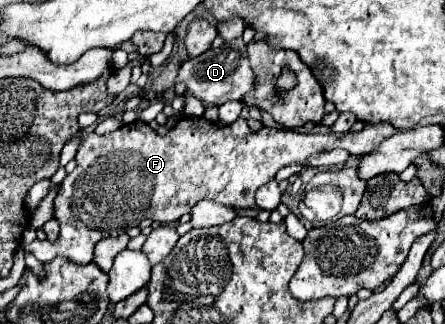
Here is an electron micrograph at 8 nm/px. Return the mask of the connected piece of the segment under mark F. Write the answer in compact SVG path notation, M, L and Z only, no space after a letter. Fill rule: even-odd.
M182 118L178 124L166 134L160 136L144 122L132 122L124 124L122 128L98 136L96 132L88 134L76 152L76 168L72 174L64 178L60 184L60 190L54 198L54 216L60 222L60 234L56 242L34 240L30 244L23 244L26 252L32 252L38 262L50 262L58 256L68 258L76 264L88 264L92 260L94 244L106 236L114 236L120 232L126 232L132 226L138 226L144 218L170 224L176 222L180 216L188 214L192 206L196 206L200 200L212 200L222 206L232 208L252 208L254 194L260 186L268 184L276 172L290 164L304 166L306 160L314 154L320 154L320 150L334 150L344 148L354 156L370 154L382 140L402 132L400 128L380 122L380 124L366 124L360 132L346 132L342 138L330 134L306 134L306 132L294 132L294 130L278 130L278 128L260 128L258 132L252 132L244 118L238 118L234 124L218 128L216 124L204 120L204 118Z

